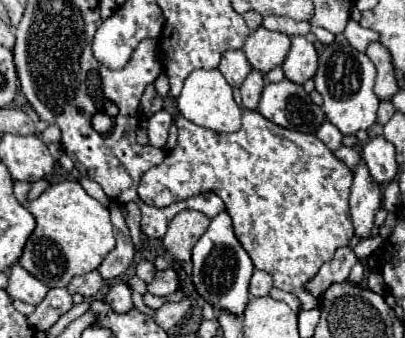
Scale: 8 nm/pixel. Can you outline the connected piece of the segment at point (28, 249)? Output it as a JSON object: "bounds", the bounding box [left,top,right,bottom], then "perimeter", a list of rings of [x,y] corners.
{"bounds":[18,180,116,288],"perimeter":[[[76,180],[52,184],[26,208],[36,218],[36,230],[28,238],[18,264],[50,288],[66,288],[74,276],[96,270],[116,244],[108,208],[94,200]]]}

